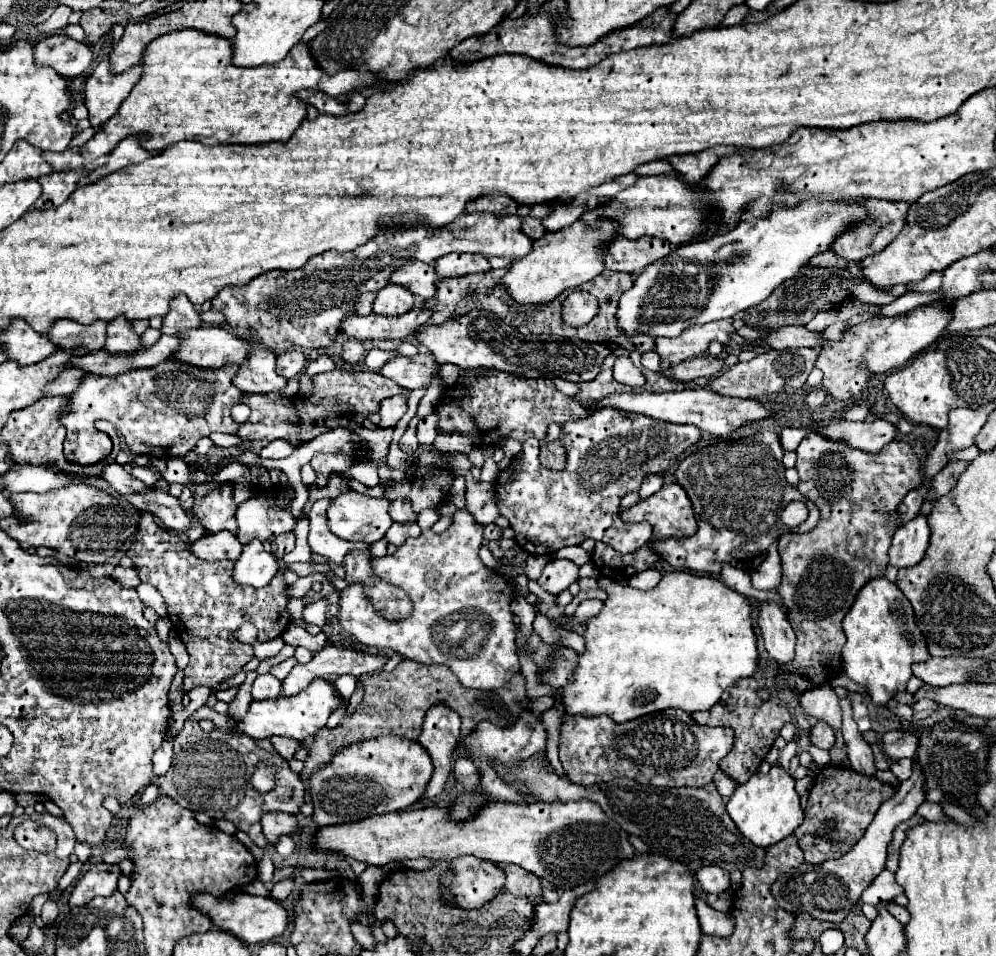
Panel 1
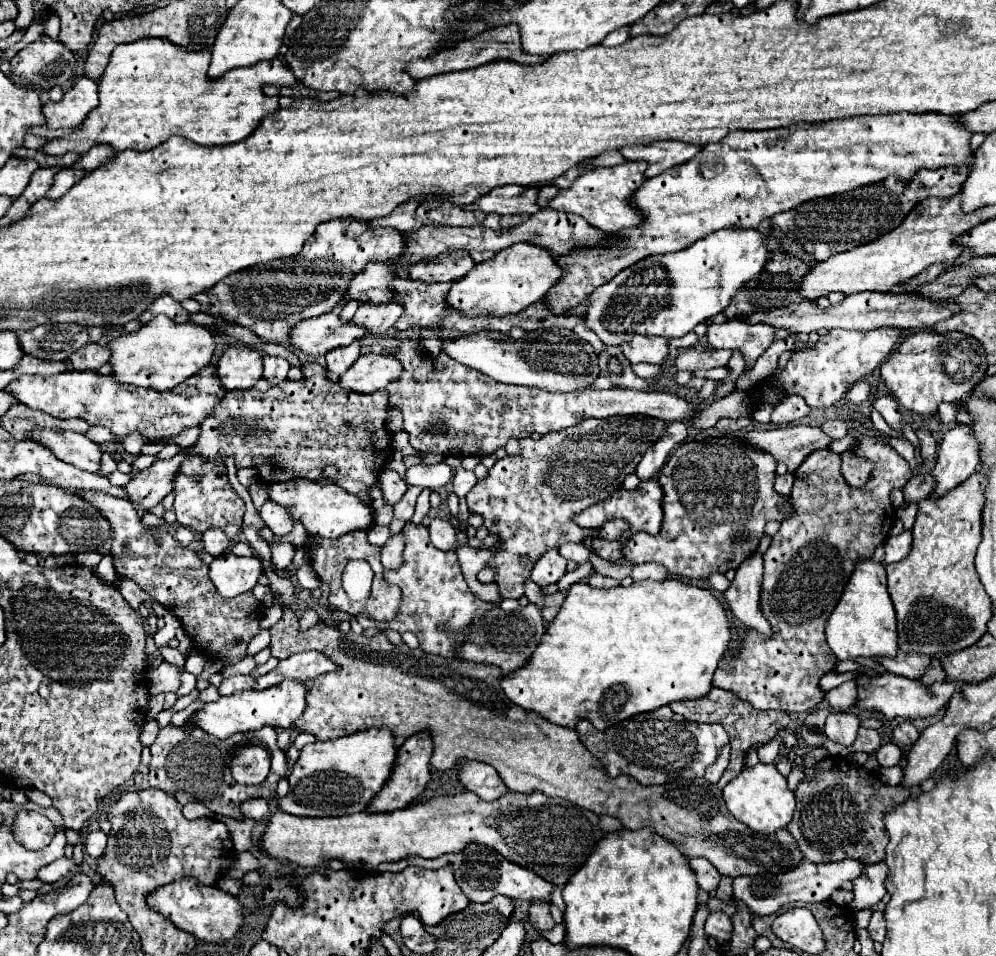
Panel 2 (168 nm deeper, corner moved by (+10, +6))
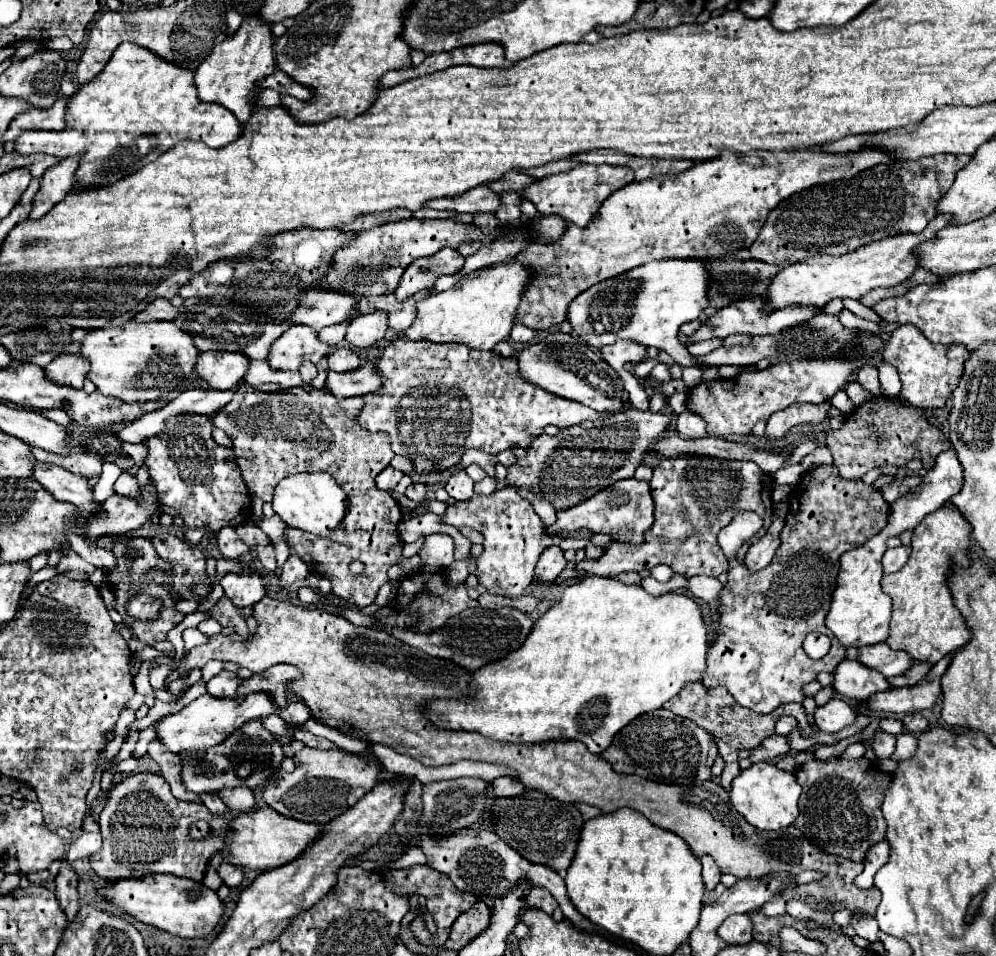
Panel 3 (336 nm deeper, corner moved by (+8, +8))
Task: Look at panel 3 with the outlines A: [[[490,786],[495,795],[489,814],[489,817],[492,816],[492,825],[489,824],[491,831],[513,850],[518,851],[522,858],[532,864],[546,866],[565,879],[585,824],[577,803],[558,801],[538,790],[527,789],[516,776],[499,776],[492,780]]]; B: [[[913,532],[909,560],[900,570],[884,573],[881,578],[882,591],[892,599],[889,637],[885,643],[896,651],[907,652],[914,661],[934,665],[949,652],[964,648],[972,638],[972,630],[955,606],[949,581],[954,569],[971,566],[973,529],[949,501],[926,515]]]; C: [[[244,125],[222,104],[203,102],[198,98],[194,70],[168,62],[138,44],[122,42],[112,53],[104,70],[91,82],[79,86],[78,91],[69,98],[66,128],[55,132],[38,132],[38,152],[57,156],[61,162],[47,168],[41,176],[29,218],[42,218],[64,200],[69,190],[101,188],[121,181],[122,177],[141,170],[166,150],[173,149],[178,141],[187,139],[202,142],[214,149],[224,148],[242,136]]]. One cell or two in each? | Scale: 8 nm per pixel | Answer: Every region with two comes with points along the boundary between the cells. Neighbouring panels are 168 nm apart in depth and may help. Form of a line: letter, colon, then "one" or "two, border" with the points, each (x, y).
A: two, border (527, 789), (517, 795), (495, 797)
B: one
C: two, border (61, 159), (69, 155), (76, 154), (78, 156), (78, 167), (74, 173), (75, 187)

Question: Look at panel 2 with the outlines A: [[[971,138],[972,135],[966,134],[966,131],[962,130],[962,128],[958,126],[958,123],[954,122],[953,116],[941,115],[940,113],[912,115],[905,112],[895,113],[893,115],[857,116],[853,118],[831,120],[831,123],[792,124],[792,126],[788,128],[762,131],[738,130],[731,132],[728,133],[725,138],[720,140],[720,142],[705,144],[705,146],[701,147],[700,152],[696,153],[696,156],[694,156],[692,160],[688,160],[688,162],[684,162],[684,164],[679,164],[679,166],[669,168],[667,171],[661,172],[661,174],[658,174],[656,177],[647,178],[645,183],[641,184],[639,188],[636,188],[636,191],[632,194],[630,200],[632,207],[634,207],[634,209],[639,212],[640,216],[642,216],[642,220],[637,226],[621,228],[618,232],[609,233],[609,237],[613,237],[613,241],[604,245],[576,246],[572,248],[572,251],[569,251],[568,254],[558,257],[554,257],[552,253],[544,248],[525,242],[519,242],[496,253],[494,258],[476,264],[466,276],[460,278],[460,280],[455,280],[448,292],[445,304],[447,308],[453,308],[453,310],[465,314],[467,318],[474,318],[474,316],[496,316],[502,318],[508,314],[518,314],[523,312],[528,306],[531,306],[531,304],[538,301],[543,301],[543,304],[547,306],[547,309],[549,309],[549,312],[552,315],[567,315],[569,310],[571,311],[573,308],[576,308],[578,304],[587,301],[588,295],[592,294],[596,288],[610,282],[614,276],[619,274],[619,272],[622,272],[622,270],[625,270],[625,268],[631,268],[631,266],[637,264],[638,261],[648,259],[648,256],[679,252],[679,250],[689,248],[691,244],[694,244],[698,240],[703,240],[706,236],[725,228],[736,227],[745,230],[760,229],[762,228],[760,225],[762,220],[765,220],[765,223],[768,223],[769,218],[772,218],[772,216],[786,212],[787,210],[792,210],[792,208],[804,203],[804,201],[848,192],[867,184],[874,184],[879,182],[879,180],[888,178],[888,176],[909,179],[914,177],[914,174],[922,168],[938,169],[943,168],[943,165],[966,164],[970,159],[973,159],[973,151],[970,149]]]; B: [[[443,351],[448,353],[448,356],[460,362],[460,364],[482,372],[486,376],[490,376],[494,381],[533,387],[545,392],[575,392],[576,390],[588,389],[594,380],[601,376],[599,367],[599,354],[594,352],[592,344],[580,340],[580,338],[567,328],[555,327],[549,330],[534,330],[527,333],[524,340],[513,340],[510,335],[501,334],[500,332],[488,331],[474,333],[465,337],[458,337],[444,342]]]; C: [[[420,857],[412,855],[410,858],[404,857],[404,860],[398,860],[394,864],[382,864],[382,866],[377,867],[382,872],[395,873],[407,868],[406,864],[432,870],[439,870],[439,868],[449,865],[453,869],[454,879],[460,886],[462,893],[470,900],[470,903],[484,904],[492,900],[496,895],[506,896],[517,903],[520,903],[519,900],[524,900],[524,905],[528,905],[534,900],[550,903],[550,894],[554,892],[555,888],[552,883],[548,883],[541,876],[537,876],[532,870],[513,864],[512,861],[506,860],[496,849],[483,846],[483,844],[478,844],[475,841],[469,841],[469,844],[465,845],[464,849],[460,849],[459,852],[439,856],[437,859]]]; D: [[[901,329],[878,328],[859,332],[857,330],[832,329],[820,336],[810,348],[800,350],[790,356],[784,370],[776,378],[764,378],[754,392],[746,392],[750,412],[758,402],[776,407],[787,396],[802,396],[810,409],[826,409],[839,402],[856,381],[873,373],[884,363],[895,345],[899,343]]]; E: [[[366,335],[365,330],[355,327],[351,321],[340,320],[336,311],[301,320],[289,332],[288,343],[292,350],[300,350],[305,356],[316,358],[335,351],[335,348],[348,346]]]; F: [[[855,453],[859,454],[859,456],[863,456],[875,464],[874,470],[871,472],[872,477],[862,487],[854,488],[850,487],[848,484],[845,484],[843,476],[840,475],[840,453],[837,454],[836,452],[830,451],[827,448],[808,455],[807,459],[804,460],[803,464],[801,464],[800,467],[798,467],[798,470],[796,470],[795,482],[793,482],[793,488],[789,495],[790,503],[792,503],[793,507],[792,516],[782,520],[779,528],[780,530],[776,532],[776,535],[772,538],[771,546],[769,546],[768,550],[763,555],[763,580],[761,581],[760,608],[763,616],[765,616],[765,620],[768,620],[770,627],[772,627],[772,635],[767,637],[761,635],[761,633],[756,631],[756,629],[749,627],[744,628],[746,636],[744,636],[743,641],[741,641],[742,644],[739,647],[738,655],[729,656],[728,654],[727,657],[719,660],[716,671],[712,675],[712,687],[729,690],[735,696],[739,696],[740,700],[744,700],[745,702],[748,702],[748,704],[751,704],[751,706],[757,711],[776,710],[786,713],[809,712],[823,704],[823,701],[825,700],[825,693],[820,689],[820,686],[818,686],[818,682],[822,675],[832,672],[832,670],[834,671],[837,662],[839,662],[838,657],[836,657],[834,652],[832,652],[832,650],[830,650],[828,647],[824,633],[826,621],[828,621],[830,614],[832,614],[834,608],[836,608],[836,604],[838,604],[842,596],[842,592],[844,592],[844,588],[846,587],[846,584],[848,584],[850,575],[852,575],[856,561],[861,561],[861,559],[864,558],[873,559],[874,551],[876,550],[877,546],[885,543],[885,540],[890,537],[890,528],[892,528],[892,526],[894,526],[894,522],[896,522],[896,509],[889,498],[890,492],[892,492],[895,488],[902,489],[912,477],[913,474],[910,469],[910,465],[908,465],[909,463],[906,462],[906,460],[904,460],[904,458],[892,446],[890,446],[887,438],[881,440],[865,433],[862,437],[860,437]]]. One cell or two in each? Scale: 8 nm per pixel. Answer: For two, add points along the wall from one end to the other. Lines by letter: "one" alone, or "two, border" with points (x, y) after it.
A: two, border (556, 257), (555, 262), (559, 266), (561, 275), (543, 296), (543, 300)
B: one
C: one
D: one
E: one
F: one

